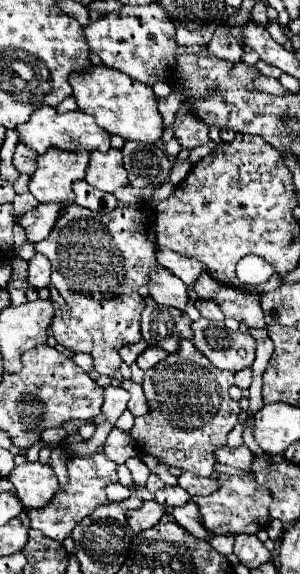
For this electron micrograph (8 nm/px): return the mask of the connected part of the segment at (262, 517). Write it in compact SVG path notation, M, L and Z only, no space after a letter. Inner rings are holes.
M252 474L242 476L218 476L218 490L208 496L194 496L194 502L198 502L204 528L210 534L256 534L258 530L266 528L270 524L270 502L274 498L268 494L266 488L258 486L254 482Z

